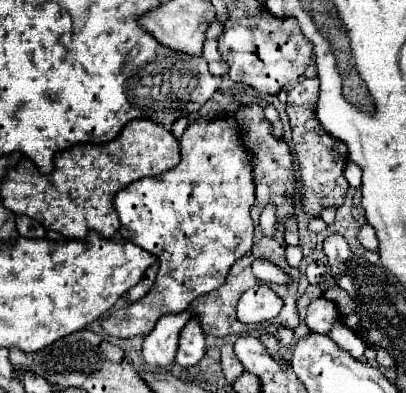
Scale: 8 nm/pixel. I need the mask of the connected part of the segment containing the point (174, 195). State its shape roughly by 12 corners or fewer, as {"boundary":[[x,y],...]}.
{"boundary":[[235,120],[187,126],[181,162],[115,196],[153,290],[101,322],[147,336],[223,286],[253,244]]}

